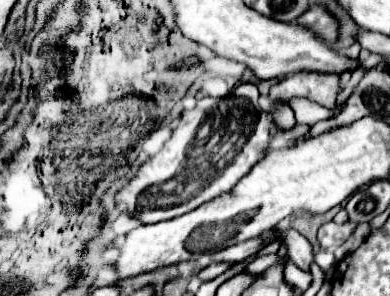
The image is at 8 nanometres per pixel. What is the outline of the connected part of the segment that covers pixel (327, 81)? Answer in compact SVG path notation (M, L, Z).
M298 72L294 76L288 76L284 82L276 84L268 98L290 102L290 98L310 98L318 102L320 106L334 110L336 108L336 96L338 96L338 76L334 74L318 74L318 72Z

